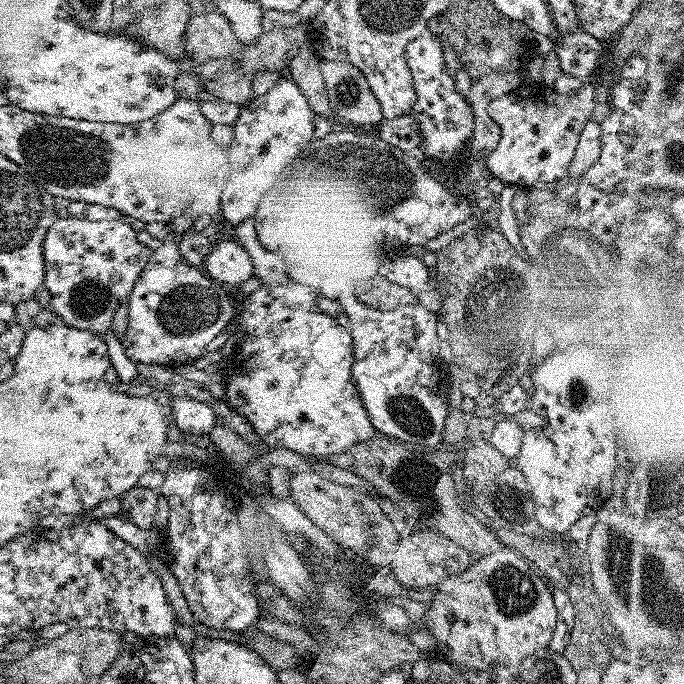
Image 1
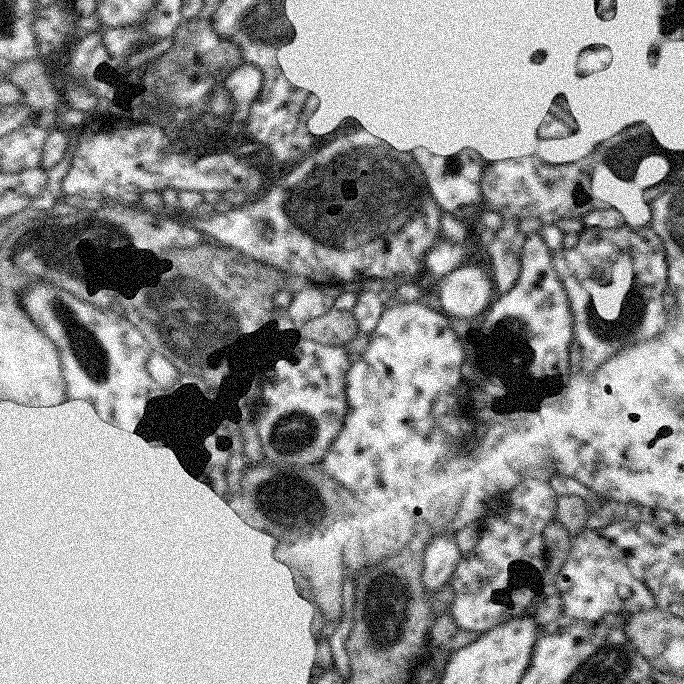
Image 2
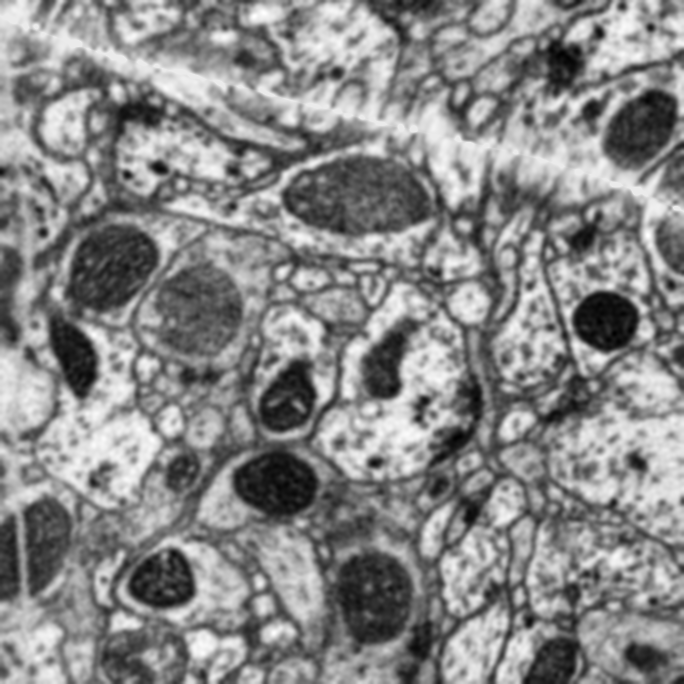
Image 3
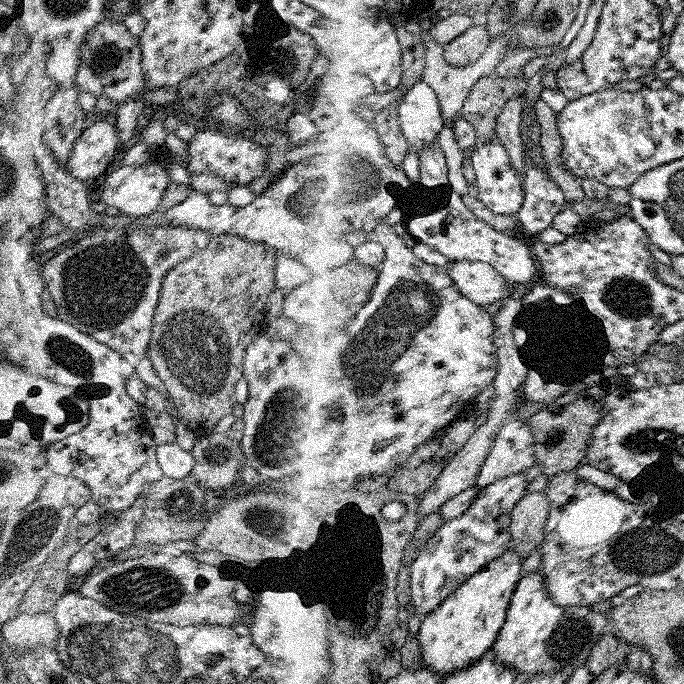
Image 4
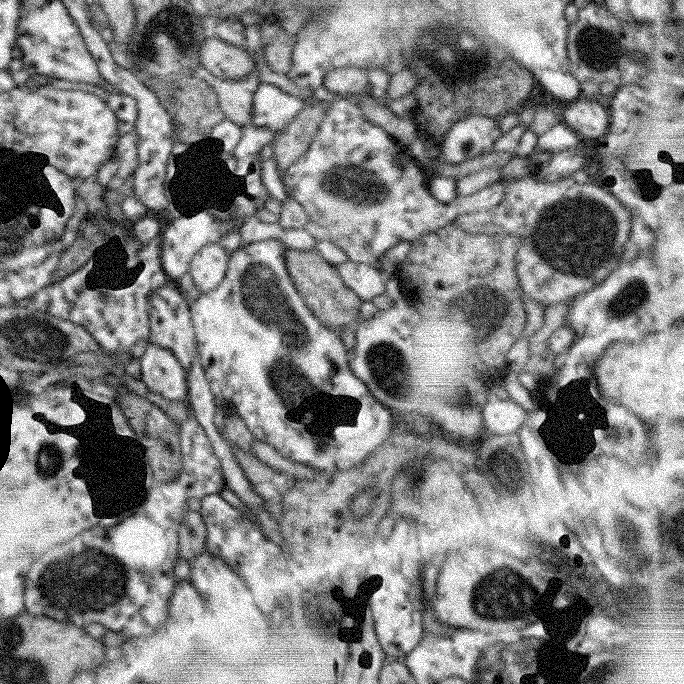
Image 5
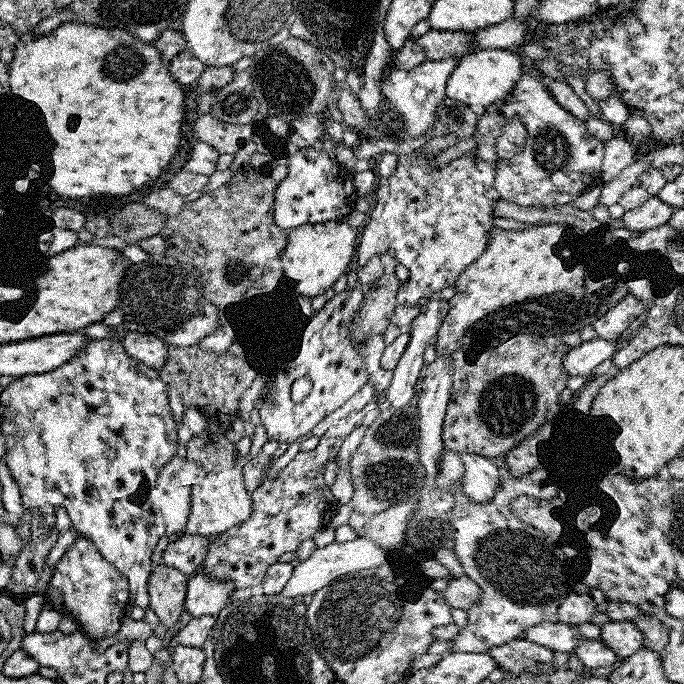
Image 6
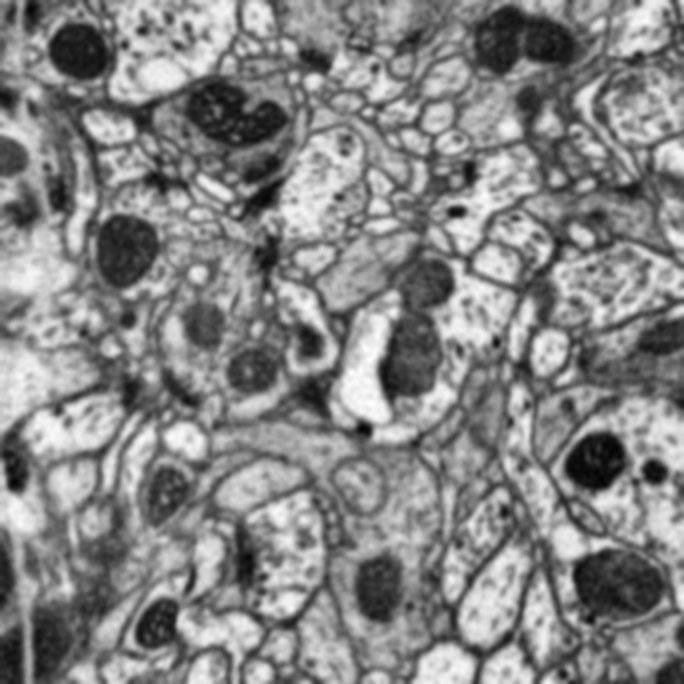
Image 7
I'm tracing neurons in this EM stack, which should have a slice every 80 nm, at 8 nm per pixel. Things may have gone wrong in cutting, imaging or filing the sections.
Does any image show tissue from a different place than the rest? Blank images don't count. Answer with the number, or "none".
6

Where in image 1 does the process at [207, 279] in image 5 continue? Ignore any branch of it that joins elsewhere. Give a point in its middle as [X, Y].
[227, 264]

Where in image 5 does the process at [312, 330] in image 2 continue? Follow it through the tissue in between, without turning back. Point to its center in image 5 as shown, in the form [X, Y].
[318, 284]

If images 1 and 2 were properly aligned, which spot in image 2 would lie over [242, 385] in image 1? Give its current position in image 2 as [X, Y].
[454, 437]

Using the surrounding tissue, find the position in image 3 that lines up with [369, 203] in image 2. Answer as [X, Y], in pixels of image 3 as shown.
[380, 205]

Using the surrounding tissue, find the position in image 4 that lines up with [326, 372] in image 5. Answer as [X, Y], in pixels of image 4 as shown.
[339, 391]

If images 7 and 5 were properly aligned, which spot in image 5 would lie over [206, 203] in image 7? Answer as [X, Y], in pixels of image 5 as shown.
[475, 183]

